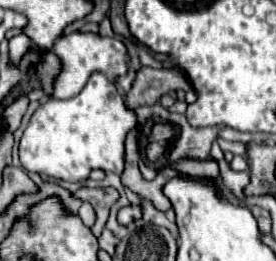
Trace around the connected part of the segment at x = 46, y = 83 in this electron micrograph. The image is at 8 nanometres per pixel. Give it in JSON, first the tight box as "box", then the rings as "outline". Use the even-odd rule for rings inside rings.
{"box":[37,53,61,95],"outline":[[[45,53],[43,61],[37,65],[37,77],[43,83],[45,95],[53,93],[53,83],[55,83],[59,73],[61,73],[61,59],[55,57],[53,53]]]}

